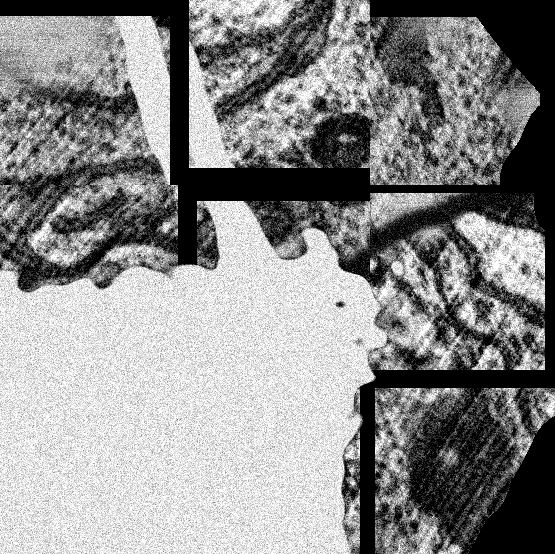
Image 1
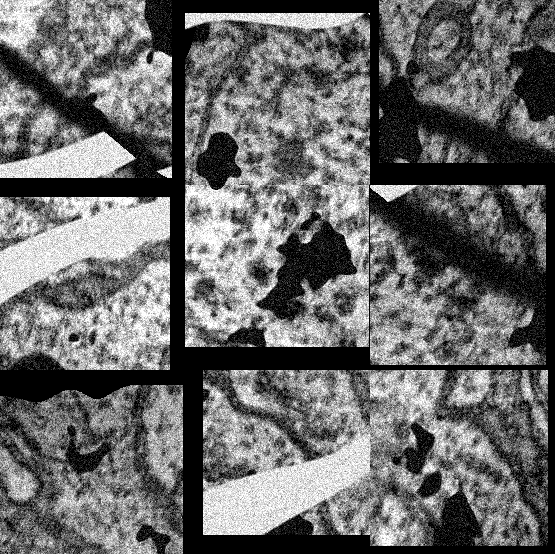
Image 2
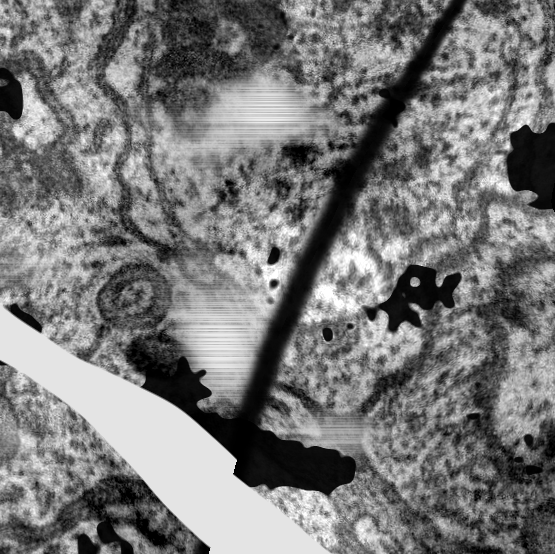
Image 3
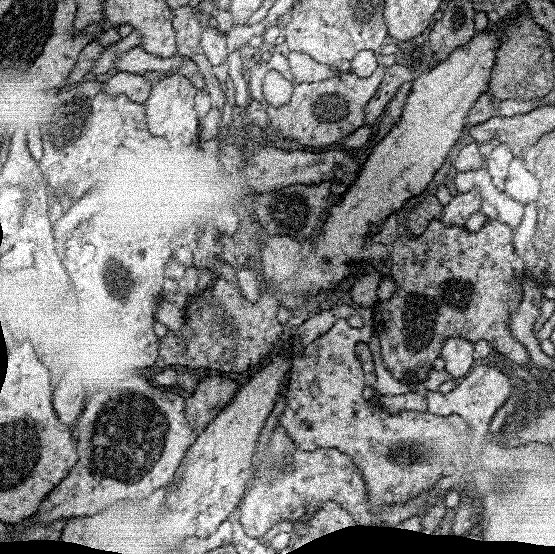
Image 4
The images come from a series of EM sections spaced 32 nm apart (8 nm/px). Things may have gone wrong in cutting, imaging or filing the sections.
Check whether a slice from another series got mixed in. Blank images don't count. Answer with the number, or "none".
4

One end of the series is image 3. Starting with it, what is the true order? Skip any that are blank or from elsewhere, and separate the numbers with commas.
3, 2, 1

